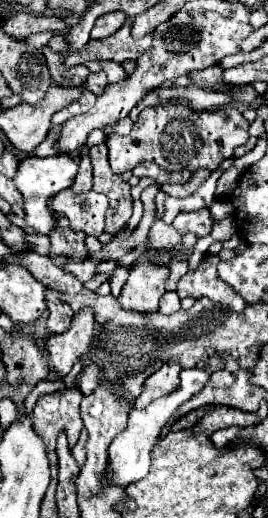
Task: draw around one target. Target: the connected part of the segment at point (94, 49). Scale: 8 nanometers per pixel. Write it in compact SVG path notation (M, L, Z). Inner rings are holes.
M125 24L125 28L117 30L113 36L103 40L89 40L85 48L69 54L69 58L65 60L65 68L83 64L87 60L113 60L117 64L123 64L125 60L139 60L139 56L149 50L151 44L151 36L133 40L131 24Z

